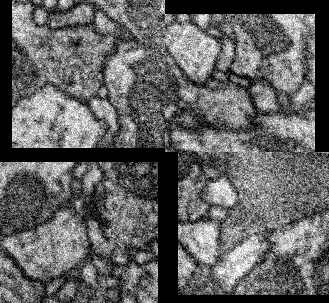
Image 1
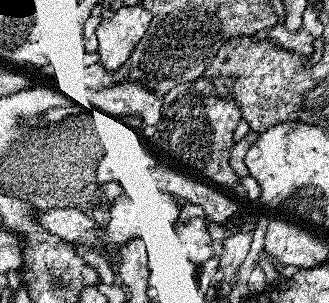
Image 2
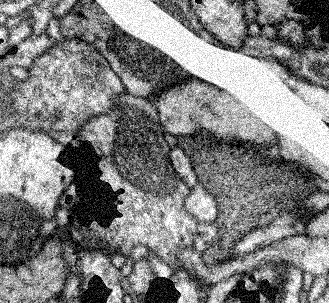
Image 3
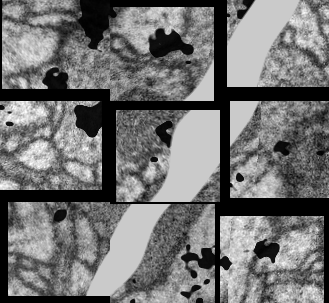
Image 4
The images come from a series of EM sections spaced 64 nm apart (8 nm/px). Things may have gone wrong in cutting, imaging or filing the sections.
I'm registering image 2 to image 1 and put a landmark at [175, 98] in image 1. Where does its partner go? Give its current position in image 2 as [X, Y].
[140, 79]

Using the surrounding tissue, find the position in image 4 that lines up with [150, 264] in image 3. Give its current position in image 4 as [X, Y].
[53, 109]

